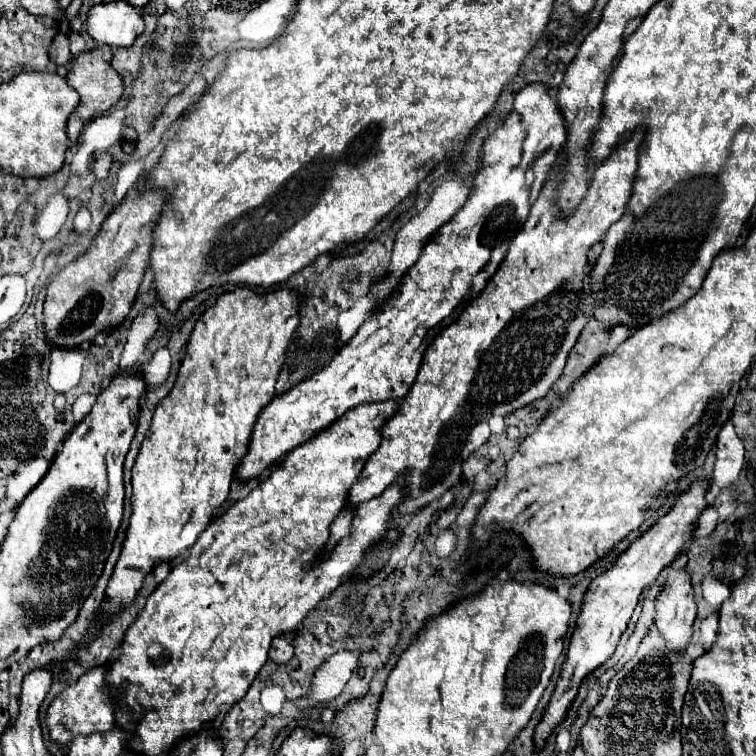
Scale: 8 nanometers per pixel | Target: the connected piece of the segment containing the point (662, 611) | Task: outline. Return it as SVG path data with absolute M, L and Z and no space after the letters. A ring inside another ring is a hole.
M670 570L670 576L656 598L654 624L666 640L670 652L684 652L692 638L692 624L696 620L694 590L690 586L690 574L682 570Z

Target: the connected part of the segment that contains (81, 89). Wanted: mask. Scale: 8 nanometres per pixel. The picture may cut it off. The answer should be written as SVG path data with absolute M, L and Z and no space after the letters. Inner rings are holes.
M98 46L90 52L82 52L78 54L70 64L70 70L68 70L68 76L66 76L66 82L80 94L80 104L76 106L74 114L70 114L68 118L68 124L66 124L66 130L68 130L68 138L72 142L78 142L80 138L80 132L84 128L84 124L88 124L92 118L100 116L102 112L110 110L122 96L124 92L124 82L122 78L118 76L118 72L110 66L110 60L112 60L112 48L110 46Z

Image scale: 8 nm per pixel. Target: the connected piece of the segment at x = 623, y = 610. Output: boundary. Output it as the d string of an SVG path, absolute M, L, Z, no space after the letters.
M706 480L694 482L686 494L676 498L676 504L672 506L672 510L666 516L662 516L654 528L650 528L646 534L642 534L624 554L620 554L618 562L610 570L606 570L596 580L592 580L588 592L584 594L582 610L576 620L576 628L572 632L572 640L570 640L570 648L566 654L566 662L562 666L560 680L556 684L556 690L554 690L548 706L544 708L544 716L542 716L540 724L536 726L536 732L534 732L536 748L542 748L546 738L554 732L554 728L566 718L566 712L578 694L580 682L588 674L592 674L596 668L606 664L608 658L614 654L618 640L628 626L628 620L638 604L642 590L658 578L658 574L674 560L674 556L678 552L684 550L684 544L692 538L694 520L706 508L706 494L708 494Z

